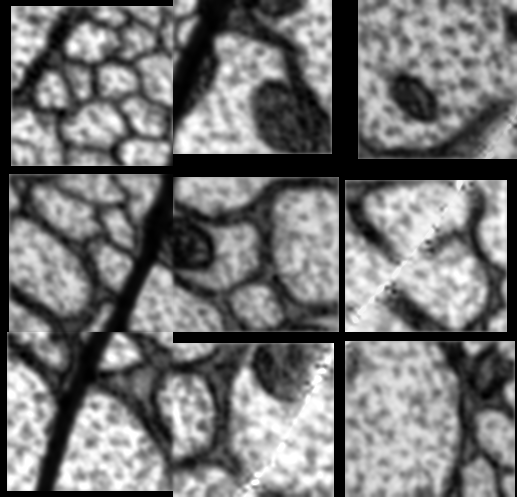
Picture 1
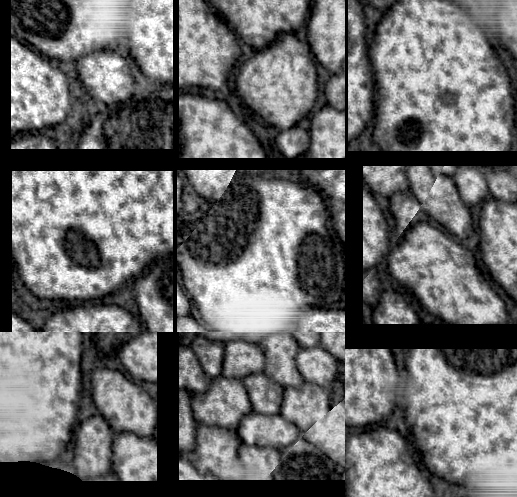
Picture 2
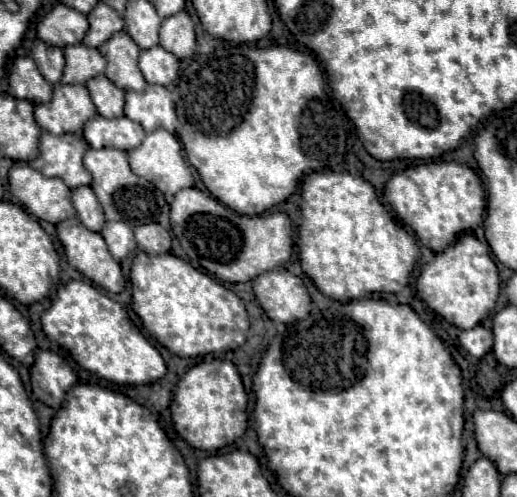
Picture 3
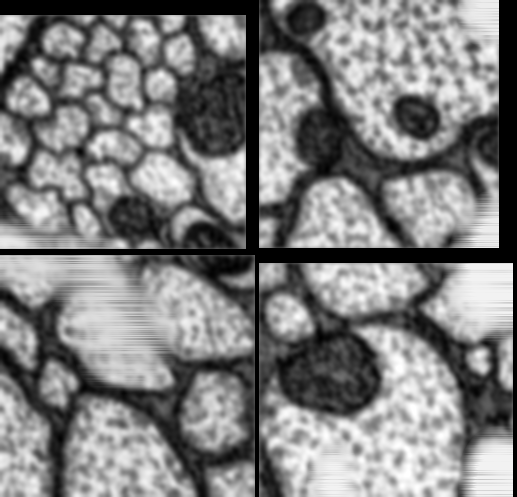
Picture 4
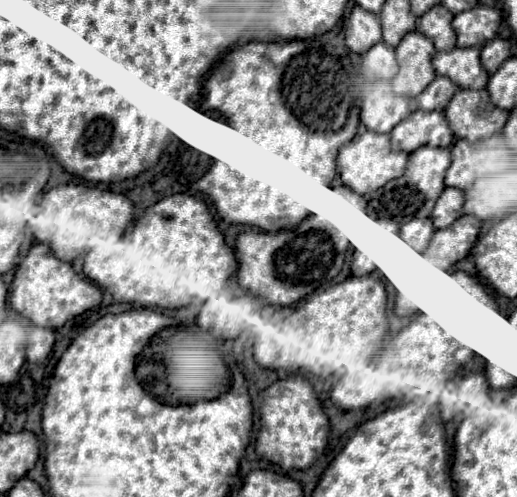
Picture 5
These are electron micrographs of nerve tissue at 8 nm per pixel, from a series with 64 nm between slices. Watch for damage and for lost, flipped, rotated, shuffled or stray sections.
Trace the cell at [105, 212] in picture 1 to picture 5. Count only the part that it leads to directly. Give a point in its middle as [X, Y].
[447, 209]

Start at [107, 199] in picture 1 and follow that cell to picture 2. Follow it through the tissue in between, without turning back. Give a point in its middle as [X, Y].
[216, 452]

